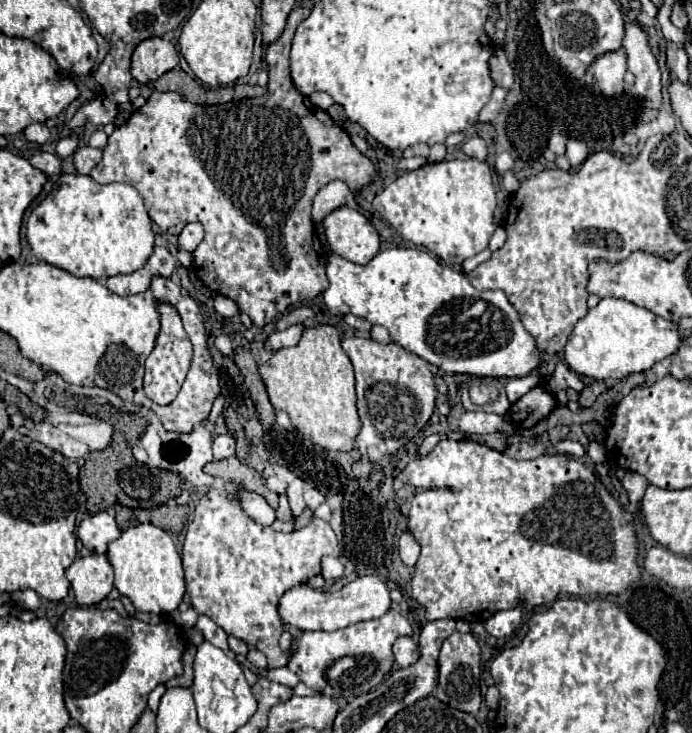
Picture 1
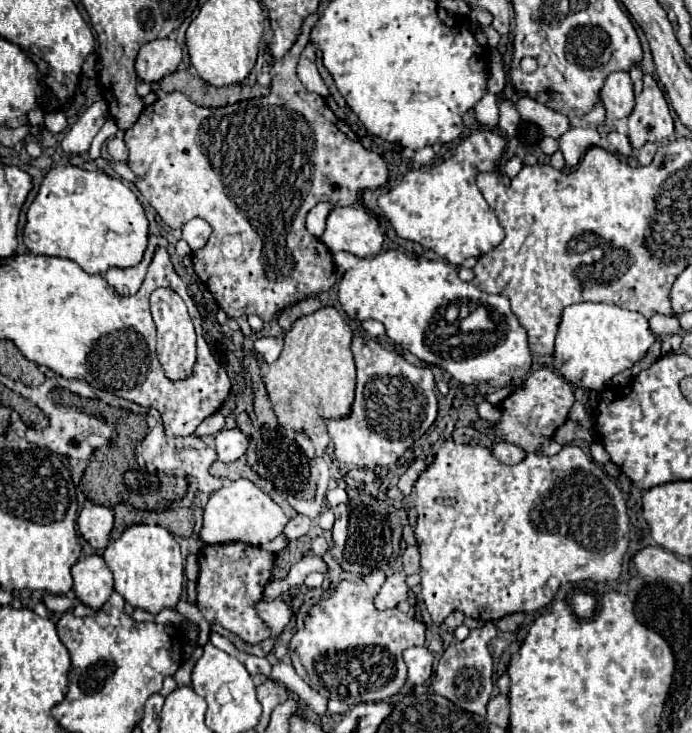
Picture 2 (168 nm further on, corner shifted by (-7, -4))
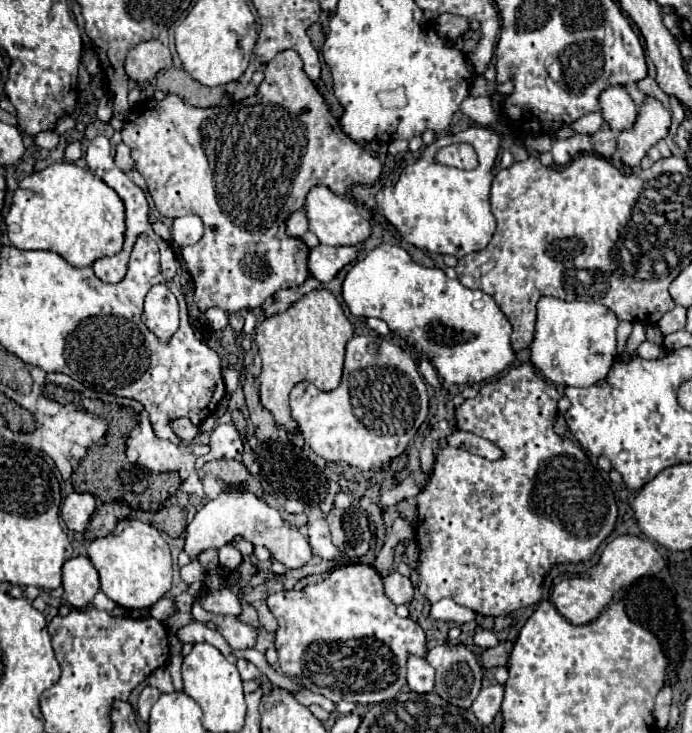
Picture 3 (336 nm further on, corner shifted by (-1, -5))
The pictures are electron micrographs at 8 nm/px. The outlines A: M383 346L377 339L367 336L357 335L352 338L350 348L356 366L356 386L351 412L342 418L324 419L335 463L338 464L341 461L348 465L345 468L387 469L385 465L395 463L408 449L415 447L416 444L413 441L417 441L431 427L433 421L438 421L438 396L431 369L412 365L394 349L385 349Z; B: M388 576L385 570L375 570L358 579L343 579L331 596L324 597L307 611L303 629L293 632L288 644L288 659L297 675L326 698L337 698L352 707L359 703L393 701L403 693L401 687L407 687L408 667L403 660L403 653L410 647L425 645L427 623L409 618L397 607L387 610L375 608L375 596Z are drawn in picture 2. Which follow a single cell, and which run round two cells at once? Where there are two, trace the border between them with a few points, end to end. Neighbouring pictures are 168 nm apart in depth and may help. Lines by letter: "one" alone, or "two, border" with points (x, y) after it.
A: one
B: one

